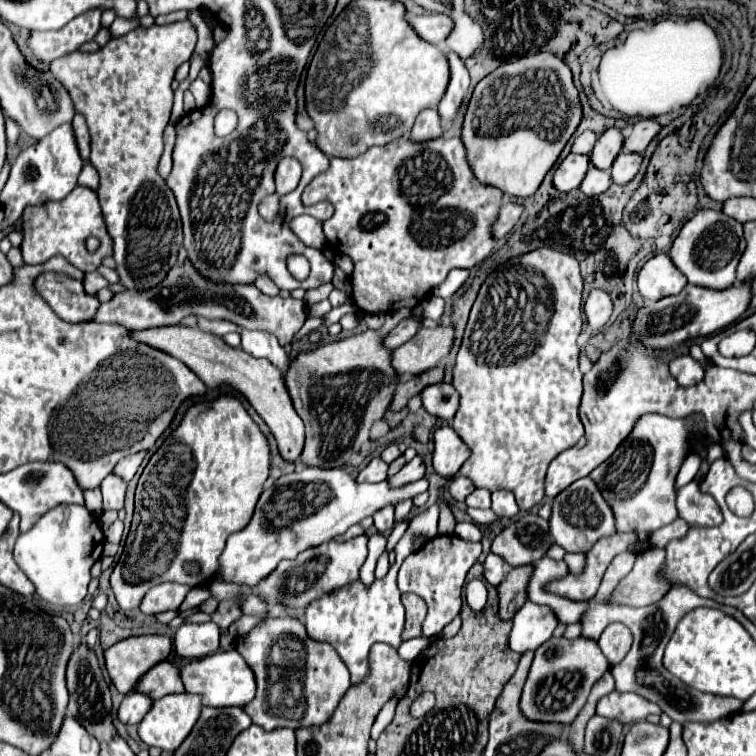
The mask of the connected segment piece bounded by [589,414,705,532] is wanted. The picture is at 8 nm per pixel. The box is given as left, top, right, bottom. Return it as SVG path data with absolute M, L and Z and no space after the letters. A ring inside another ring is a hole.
M643 414L617 450L589 474L615 512L617 532L653 532L679 518L673 476L689 454L689 434L703 422L699 414L685 418Z

